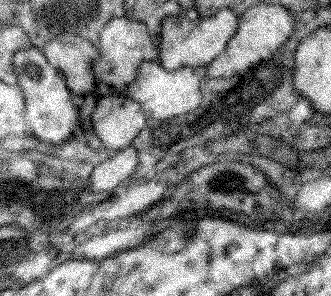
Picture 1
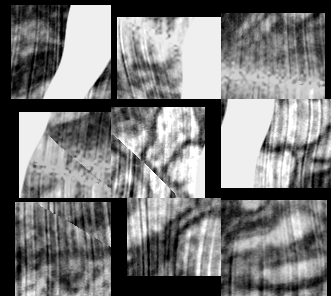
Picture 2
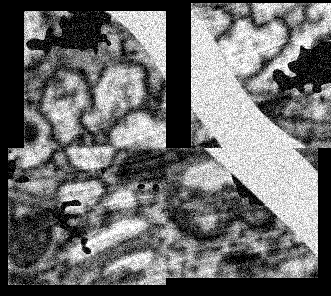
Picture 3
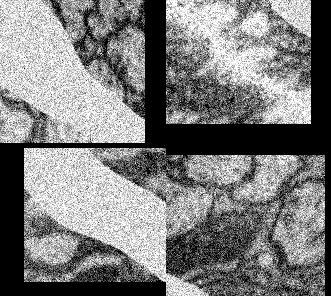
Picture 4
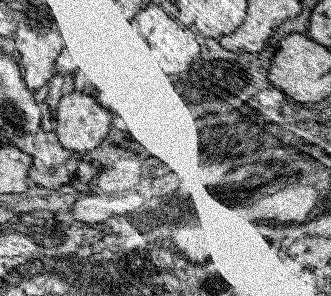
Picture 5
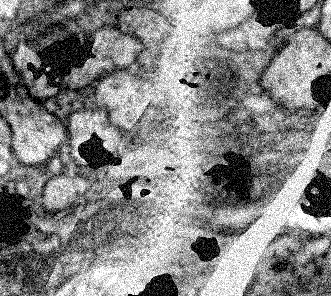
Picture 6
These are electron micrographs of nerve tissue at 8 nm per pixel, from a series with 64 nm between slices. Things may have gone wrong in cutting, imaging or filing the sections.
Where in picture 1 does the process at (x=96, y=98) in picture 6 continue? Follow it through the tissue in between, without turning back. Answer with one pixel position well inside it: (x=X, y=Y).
(x=163, y=95)

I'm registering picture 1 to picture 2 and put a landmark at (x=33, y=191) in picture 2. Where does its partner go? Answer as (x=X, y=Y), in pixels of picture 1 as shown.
(x=87, y=162)

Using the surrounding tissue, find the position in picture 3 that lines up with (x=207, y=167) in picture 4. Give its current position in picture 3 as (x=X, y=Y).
(x=235, y=58)

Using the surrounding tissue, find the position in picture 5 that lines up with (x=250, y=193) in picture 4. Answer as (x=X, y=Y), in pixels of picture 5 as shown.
(x=234, y=41)

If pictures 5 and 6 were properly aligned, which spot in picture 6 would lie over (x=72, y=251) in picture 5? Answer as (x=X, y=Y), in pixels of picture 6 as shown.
(x=35, y=246)

